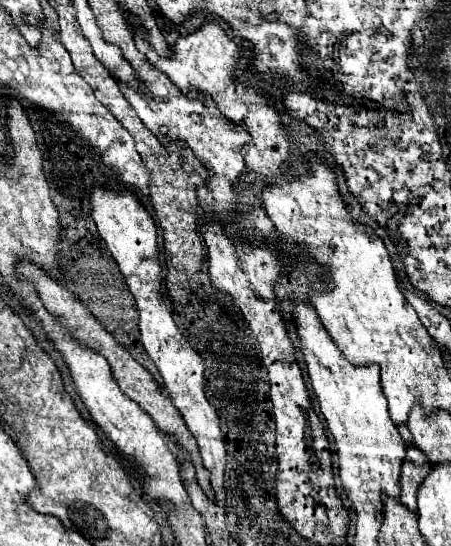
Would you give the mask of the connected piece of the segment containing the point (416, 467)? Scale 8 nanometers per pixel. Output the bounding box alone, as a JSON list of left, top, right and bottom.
[402,447,430,513]

